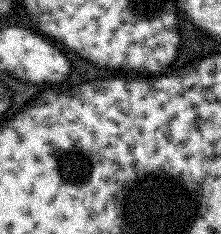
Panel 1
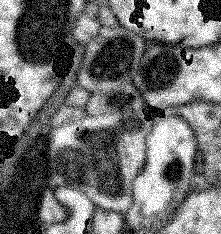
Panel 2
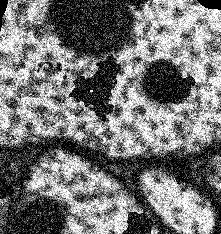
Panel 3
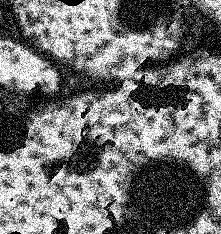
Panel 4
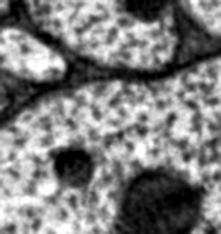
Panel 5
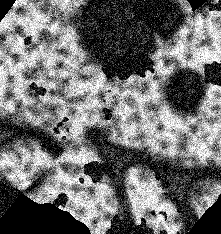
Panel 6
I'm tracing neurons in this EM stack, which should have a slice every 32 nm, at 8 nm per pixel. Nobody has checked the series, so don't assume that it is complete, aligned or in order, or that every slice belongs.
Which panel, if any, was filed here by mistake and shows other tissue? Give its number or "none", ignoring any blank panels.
2

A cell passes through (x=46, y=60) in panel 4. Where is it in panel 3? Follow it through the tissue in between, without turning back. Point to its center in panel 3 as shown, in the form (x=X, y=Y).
(x=187, y=211)

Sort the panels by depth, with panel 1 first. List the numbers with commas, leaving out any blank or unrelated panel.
1, 5, 4, 6, 3

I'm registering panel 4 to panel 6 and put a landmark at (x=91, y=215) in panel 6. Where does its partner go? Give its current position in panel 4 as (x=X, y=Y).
(x=57, y=22)

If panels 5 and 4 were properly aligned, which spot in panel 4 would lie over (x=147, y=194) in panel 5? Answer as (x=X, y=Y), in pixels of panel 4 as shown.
(x=154, y=182)

